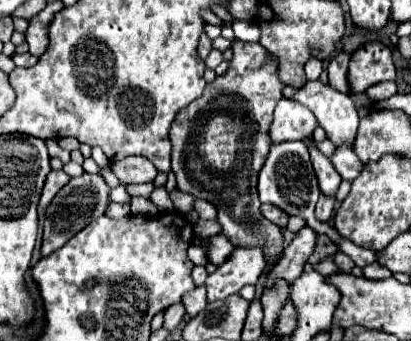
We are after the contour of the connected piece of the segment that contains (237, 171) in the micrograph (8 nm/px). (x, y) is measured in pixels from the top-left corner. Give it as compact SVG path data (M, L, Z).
M233 40L231 50L233 58L229 62L229 70L215 82L207 84L203 96L185 106L173 120L173 126L169 130L171 170L177 178L177 188L181 192L187 192L195 198L203 198L217 208L217 220L223 226L223 234L235 246L261 246L265 248L267 260L277 262L283 254L283 234L281 228L265 220L259 210L261 202L257 196L257 174L271 148L269 126L273 120L273 110L283 98L281 90L285 88L285 84L277 76L277 62L271 58L271 54L265 54L261 44Z

